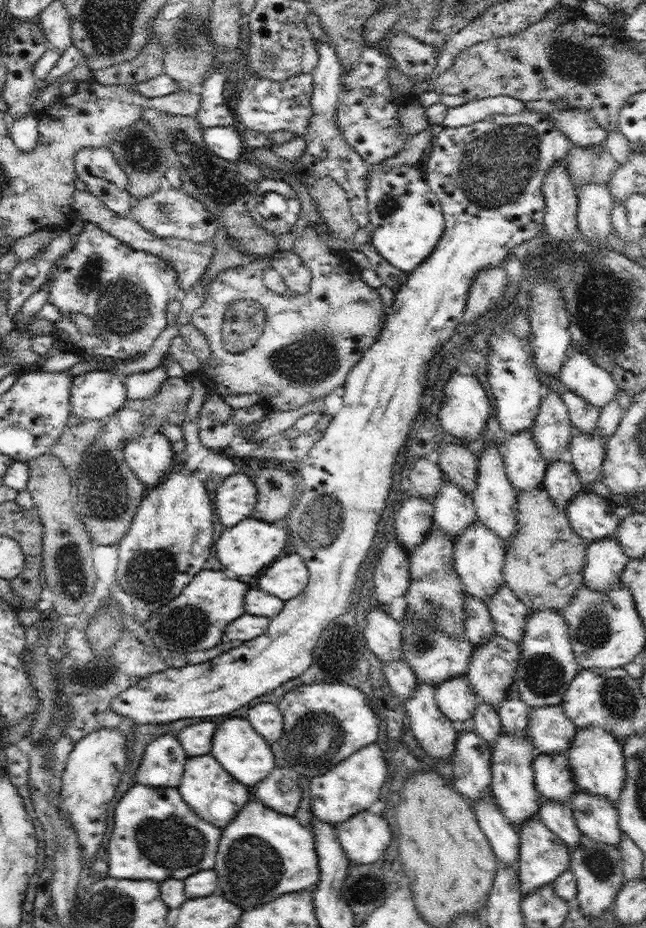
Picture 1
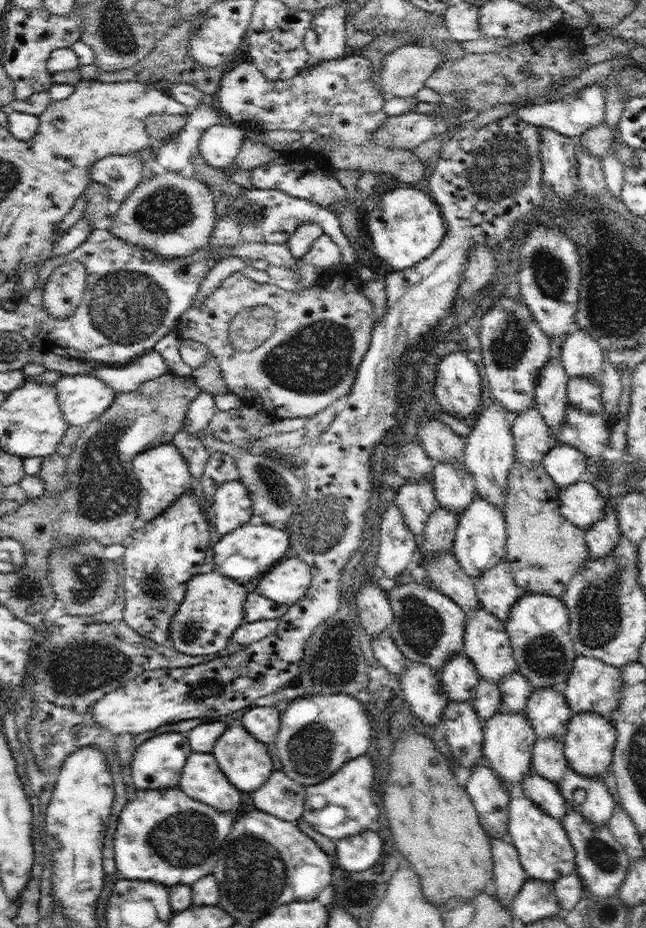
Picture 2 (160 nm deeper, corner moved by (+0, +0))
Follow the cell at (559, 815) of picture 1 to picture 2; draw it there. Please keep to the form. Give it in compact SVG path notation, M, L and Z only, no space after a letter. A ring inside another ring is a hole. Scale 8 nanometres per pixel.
M534 770L521 782L526 798L533 800L545 813L563 822L567 813L567 802L559 784L540 776Z

